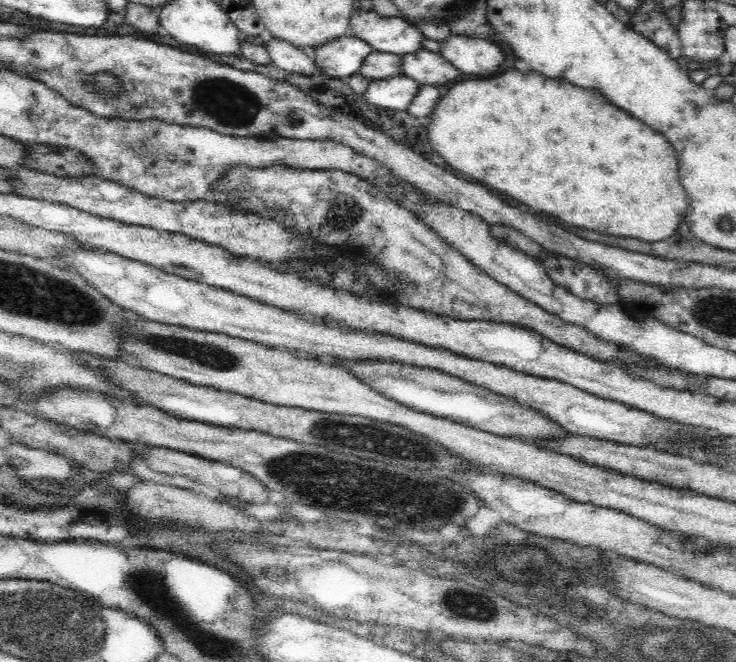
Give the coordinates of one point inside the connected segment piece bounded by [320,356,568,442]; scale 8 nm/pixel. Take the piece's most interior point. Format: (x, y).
(434, 392)

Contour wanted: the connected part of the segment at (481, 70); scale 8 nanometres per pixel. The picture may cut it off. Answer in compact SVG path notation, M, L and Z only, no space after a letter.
M448 36L440 42L440 58L448 60L464 74L490 76L504 64L506 54L492 40L474 36Z

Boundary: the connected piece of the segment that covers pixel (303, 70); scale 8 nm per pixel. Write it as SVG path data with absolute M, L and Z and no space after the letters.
M272 38L264 48L270 54L270 62L284 72L302 74L302 76L312 76L318 72L318 66L308 50L294 48L292 44L280 38Z

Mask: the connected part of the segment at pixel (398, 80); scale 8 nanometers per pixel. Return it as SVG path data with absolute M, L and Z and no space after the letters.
M392 76L388 80L372 80L364 92L364 98L378 106L390 110L408 110L410 102L418 94L420 84L408 76Z

